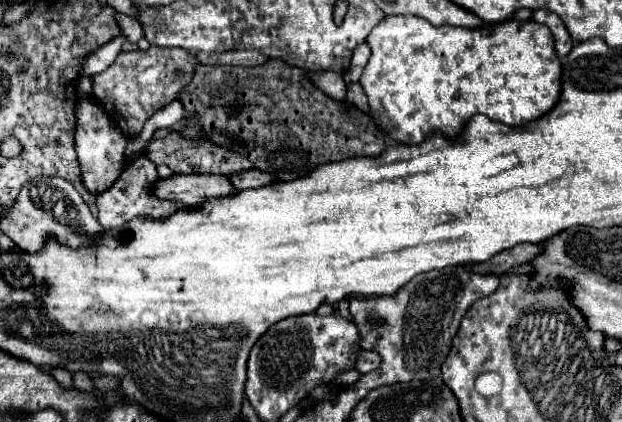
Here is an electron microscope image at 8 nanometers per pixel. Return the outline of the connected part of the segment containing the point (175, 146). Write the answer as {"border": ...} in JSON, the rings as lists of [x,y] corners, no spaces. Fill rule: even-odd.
{"border":[[[169,133],[165,139],[153,141],[147,149],[145,155],[155,163],[155,165],[167,165],[175,173],[213,173],[213,175],[233,175],[239,171],[249,171],[251,163],[243,159],[243,155],[235,155],[235,151],[227,151],[227,147],[219,147],[211,141],[205,141],[203,145],[195,145],[189,139],[179,137],[179,133]]]}

